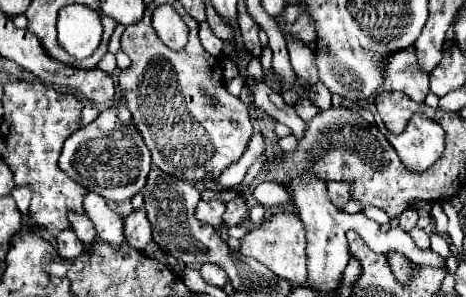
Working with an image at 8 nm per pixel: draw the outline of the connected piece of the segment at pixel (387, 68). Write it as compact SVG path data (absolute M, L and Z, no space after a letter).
M412 45L386 57L386 61L382 63L382 77L384 83L378 91L402 91L418 103L424 103L430 91L428 73L420 69Z

